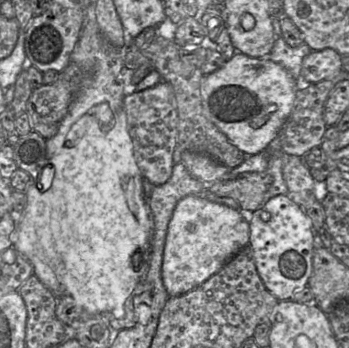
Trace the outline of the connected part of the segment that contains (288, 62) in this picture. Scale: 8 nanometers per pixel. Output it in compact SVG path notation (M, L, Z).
M277 37L271 53L266 57L284 67L301 87L301 68L304 58L312 49L303 43L298 47L289 46L282 37Z

